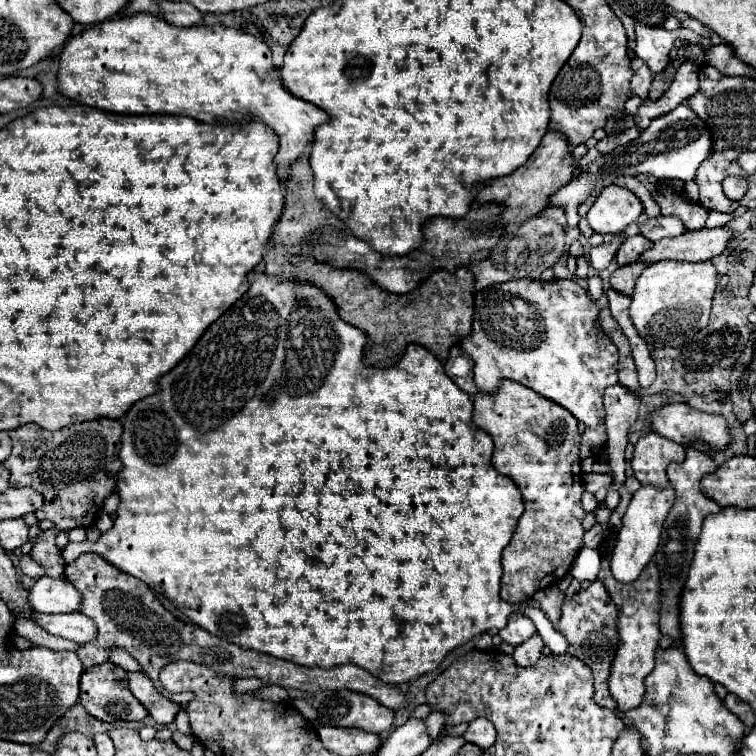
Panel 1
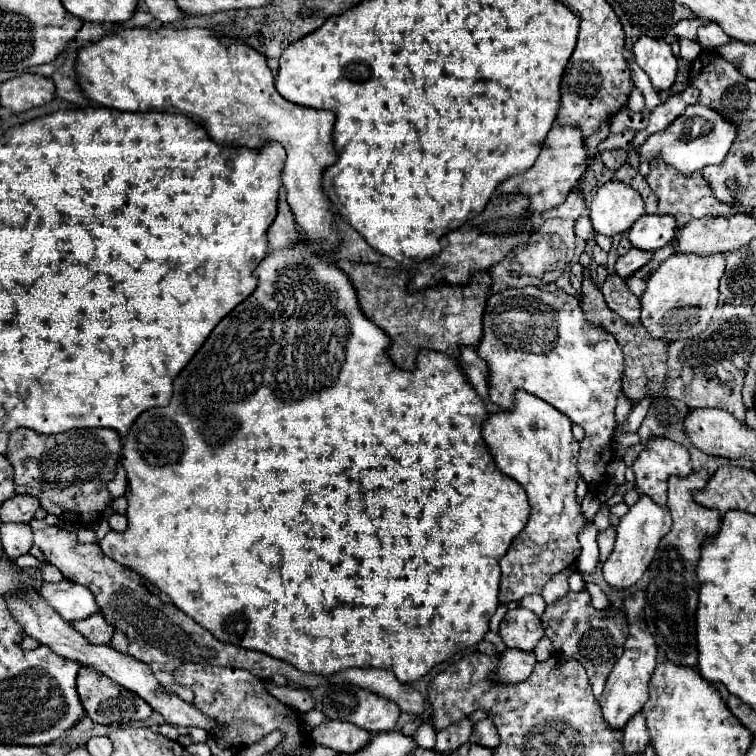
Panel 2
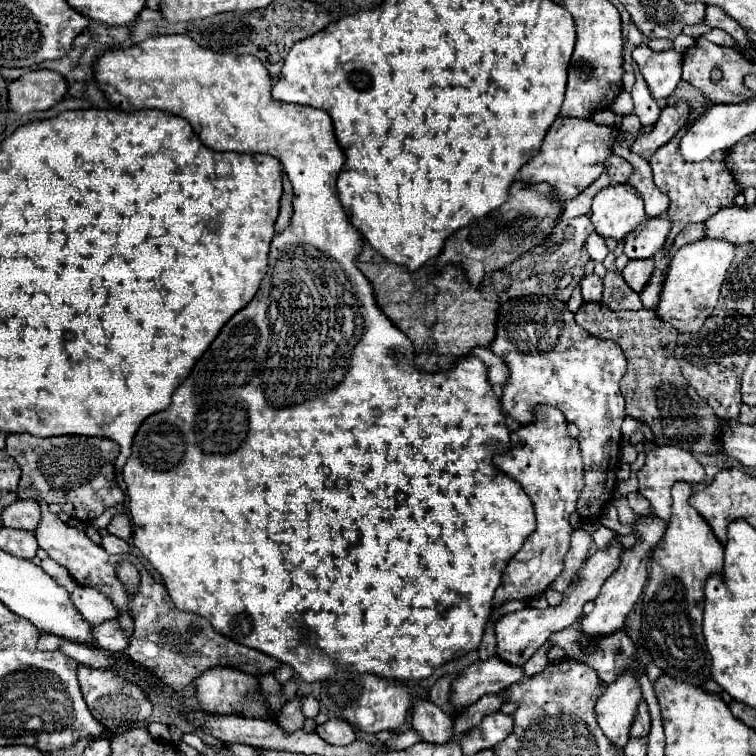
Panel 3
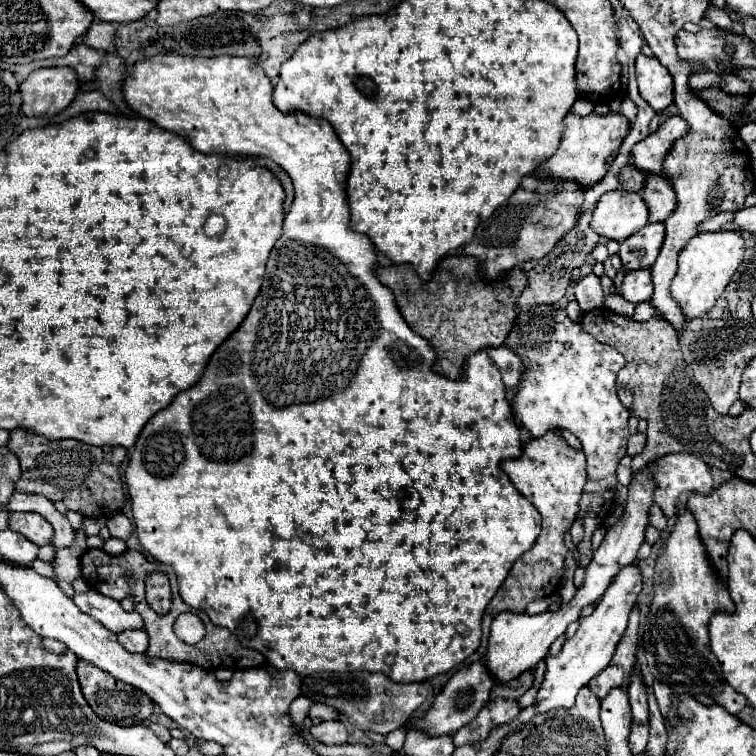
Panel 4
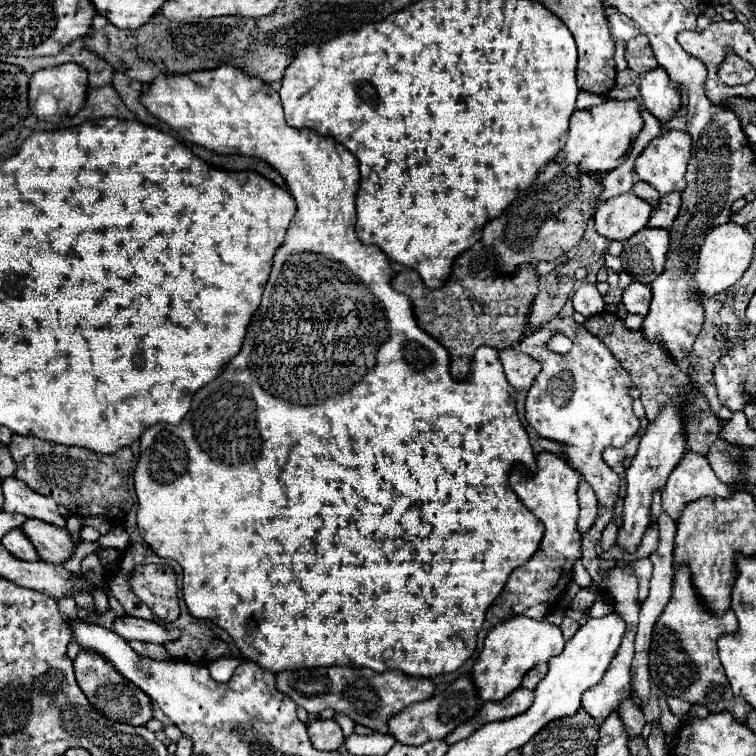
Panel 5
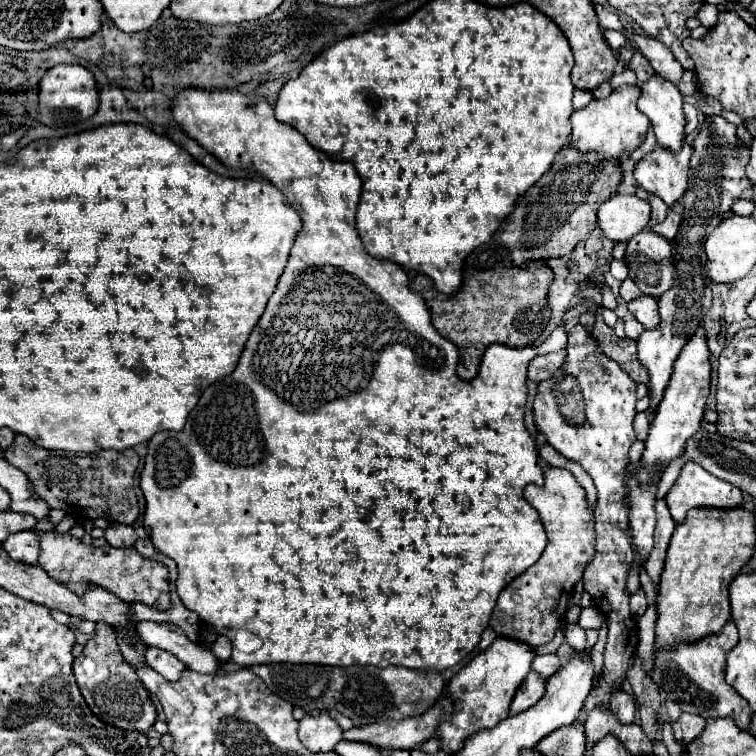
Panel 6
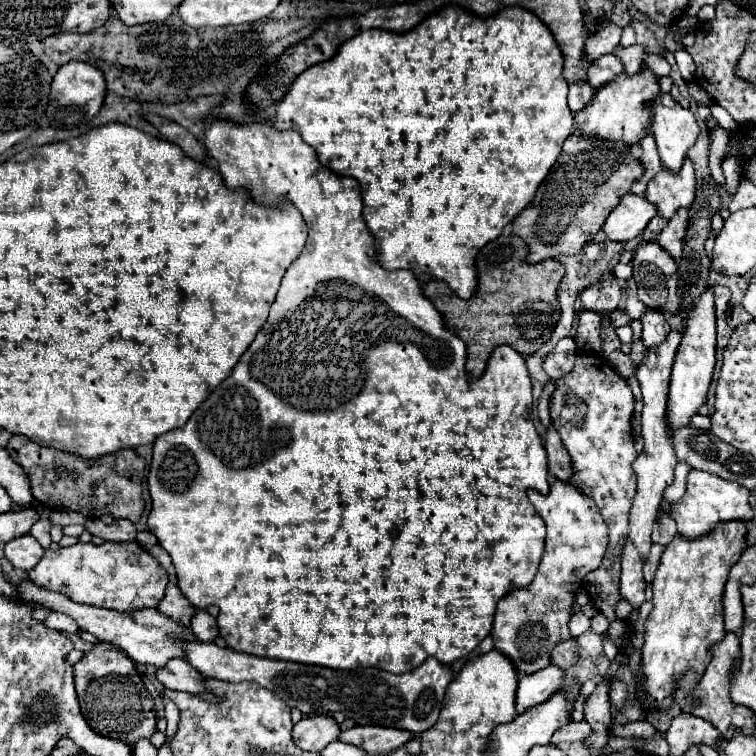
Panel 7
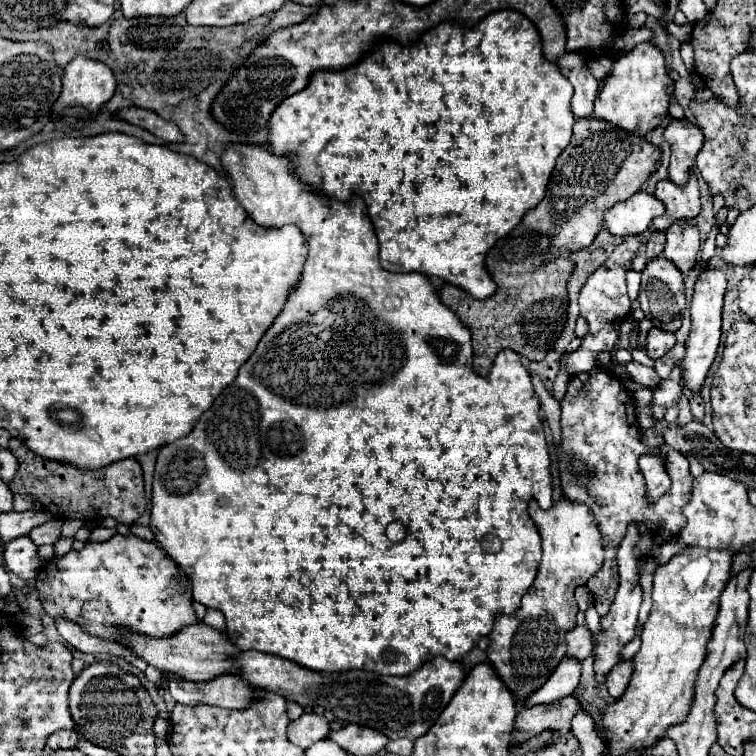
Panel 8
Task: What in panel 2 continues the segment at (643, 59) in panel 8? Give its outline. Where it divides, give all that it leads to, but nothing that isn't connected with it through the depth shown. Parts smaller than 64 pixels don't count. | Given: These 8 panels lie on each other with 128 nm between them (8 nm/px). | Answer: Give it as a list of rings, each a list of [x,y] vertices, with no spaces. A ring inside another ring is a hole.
[[[554,124],[544,140],[544,146],[542,146],[542,152],[540,152],[536,164],[530,170],[526,170],[524,174],[504,180],[498,186],[498,192],[528,196],[530,198],[530,206],[528,206],[530,214],[552,210],[566,200],[568,192],[572,192],[572,188],[576,186],[576,182],[580,180],[580,176],[586,168],[586,162],[588,162],[588,154],[584,150],[584,140],[580,136],[580,130]]]

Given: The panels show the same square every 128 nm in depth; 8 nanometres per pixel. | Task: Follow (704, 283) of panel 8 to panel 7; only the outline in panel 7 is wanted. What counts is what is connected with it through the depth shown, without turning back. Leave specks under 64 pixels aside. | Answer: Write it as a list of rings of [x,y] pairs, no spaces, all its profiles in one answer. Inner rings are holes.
[[[706,290],[696,300],[696,306],[688,318],[686,332],[678,346],[672,378],[670,378],[670,392],[668,392],[668,408],[666,408],[666,422],[672,432],[690,426],[690,418],[698,414],[698,408],[706,402],[708,386],[714,372],[714,352],[716,352],[716,316],[714,316],[714,296],[712,290]]]

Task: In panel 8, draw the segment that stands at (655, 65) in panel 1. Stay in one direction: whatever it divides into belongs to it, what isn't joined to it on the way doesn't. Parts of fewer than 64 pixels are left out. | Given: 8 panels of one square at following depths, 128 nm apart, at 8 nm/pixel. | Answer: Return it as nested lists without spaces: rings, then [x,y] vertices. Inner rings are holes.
[[[672,118],[664,128],[664,140],[670,144],[670,168],[668,176],[676,184],[686,184],[688,174],[694,166],[696,154],[702,148],[704,136],[696,124],[686,118]]]

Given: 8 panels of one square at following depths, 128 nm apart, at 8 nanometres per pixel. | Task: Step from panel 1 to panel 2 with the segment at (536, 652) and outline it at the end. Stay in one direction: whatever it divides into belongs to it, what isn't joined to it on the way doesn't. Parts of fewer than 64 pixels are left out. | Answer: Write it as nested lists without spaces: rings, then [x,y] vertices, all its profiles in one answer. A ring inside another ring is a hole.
[[[508,648],[500,654],[500,668],[498,668],[498,680],[506,682],[520,682],[526,680],[536,664],[534,652],[524,652],[518,648]]]

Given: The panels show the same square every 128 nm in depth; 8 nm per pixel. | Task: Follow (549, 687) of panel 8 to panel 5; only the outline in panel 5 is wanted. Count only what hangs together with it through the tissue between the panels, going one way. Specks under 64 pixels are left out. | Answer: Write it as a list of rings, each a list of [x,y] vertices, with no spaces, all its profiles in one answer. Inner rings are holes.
[[[518,688],[512,694],[508,694],[504,700],[500,702],[486,702],[480,712],[466,724],[460,724],[454,732],[450,732],[446,736],[448,744],[456,744],[460,740],[470,738],[472,732],[476,732],[480,726],[484,726],[486,722],[494,722],[494,720],[506,720],[506,718],[514,718],[518,714],[522,714],[530,704],[534,702],[534,692],[532,690],[524,690]]]

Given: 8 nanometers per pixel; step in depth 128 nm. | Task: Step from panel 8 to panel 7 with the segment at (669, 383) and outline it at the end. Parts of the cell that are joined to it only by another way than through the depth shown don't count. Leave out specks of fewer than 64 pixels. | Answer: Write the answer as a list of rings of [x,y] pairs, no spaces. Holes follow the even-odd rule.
[[[684,328],[682,330],[670,330],[666,340],[658,344],[656,348],[648,348],[644,354],[644,362],[638,366],[636,378],[642,388],[642,400],[644,400],[644,410],[642,410],[642,438],[644,438],[644,452],[634,460],[632,470],[638,480],[636,496],[632,500],[632,510],[630,510],[630,534],[622,552],[622,578],[620,578],[620,594],[626,598],[634,608],[638,608],[644,602],[644,576],[642,576],[642,566],[644,560],[650,554],[650,534],[652,526],[658,518],[660,510],[660,500],[662,492],[666,486],[672,484],[674,478],[674,466],[678,464],[676,454],[672,452],[672,442],[668,440],[668,428],[664,428],[664,404],[668,402],[668,376],[672,370],[674,354],[680,346]]]

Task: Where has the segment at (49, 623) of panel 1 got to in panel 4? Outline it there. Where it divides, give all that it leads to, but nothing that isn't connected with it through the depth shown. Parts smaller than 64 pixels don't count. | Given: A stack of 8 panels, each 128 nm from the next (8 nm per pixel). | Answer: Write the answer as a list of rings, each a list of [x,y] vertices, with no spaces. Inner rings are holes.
[[[122,630],[116,634],[118,642],[128,650],[128,652],[146,652],[148,648],[148,636],[144,630]]]

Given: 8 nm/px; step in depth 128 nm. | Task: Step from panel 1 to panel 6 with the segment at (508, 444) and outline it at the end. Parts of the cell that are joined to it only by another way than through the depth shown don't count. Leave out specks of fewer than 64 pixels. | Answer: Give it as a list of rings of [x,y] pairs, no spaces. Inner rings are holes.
[[[548,466],[542,486],[526,486],[524,498],[540,514],[540,520],[548,534],[548,544],[540,560],[524,574],[516,576],[498,596],[496,608],[490,618],[490,626],[500,636],[524,640],[534,646],[548,644],[554,632],[562,626],[576,582],[594,556],[594,516],[586,504],[586,492],[576,484],[568,470]]]

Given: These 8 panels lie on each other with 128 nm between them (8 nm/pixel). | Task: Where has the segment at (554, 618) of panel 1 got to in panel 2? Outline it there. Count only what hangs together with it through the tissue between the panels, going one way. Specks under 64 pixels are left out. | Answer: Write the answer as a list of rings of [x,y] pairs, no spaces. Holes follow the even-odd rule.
[[[574,566],[568,568],[568,570],[564,570],[564,572],[560,572],[560,574],[556,574],[556,576],[544,586],[542,598],[546,600],[548,606],[556,604],[562,596],[566,596],[566,592],[568,592],[568,576],[570,576],[572,572],[574,572]]]

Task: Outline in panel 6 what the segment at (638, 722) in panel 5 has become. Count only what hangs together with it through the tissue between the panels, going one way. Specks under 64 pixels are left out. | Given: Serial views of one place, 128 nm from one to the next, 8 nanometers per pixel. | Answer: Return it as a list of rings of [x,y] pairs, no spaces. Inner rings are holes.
[[[618,690],[618,692],[612,694],[610,710],[618,718],[620,724],[632,724],[634,716],[636,716],[636,702],[634,702],[632,696],[628,696],[626,692]]]

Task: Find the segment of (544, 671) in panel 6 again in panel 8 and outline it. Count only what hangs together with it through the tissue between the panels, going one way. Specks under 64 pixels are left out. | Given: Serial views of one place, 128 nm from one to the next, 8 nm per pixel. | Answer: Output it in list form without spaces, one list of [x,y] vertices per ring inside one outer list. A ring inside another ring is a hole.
[[[576,626],[566,632],[566,654],[576,660],[584,660],[592,654],[592,636],[586,626]]]

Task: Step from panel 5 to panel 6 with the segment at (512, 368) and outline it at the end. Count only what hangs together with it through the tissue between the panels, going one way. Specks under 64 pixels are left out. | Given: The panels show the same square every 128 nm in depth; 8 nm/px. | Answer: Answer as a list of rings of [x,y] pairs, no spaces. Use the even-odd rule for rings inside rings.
[[[564,350],[562,352],[546,354],[546,356],[536,356],[528,364],[528,380],[536,382],[536,384],[542,382],[542,380],[548,380],[548,376],[552,376],[552,372],[562,366],[564,358],[566,358]]]

